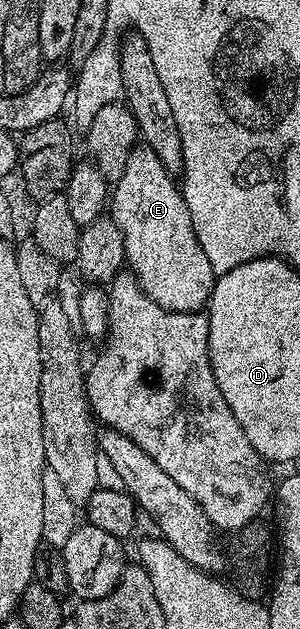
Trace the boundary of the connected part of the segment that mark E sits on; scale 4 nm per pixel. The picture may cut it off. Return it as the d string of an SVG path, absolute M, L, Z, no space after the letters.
M145 142L134 147L128 158L128 166L124 166L124 174L113 185L112 195L108 200L108 212L116 226L120 226L120 234L124 234L124 250L129 271L133 272L148 298L173 312L201 312L209 305L216 279L212 262L208 262L208 257L198 241L181 187L166 169L164 162L160 162L158 155Z

